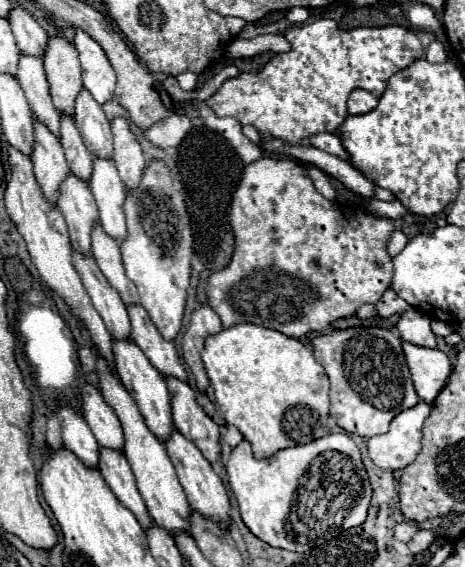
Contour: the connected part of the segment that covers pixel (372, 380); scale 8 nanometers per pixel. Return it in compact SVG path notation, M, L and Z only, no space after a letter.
M347 328L313 340L315 360L331 380L331 414L351 434L371 438L385 434L389 422L403 410L415 406L419 396L405 364L401 340L387 328Z

